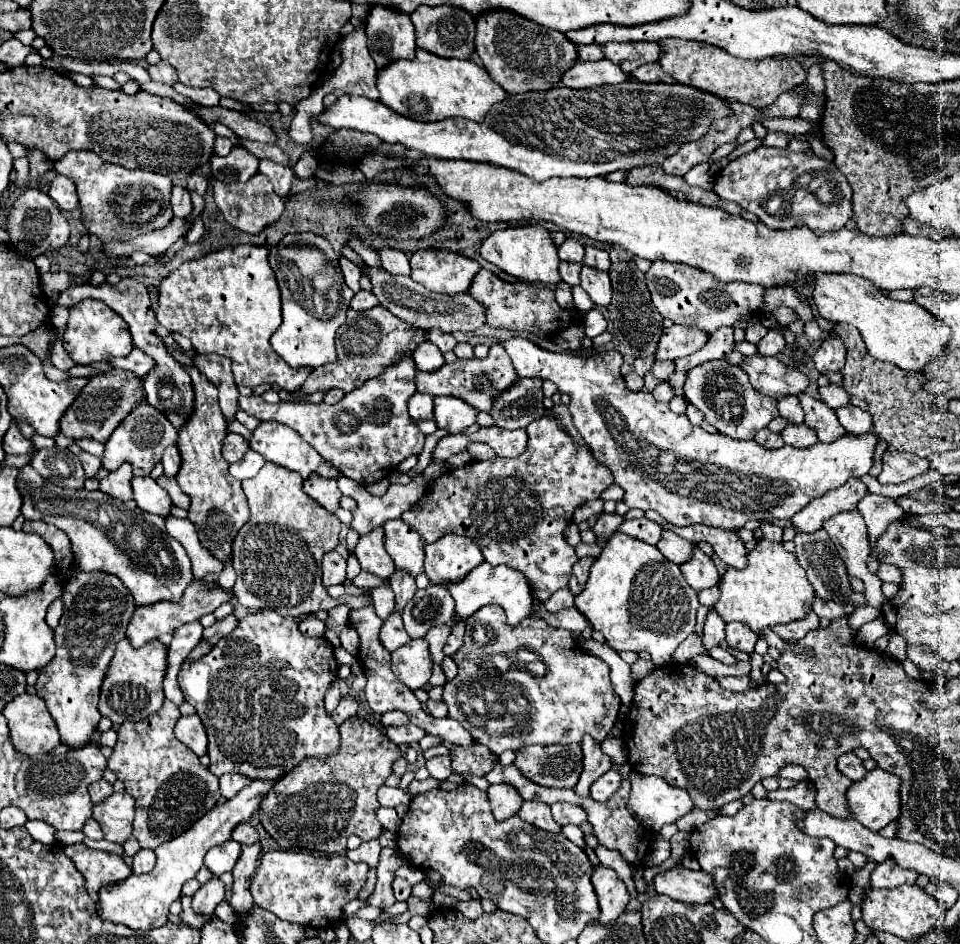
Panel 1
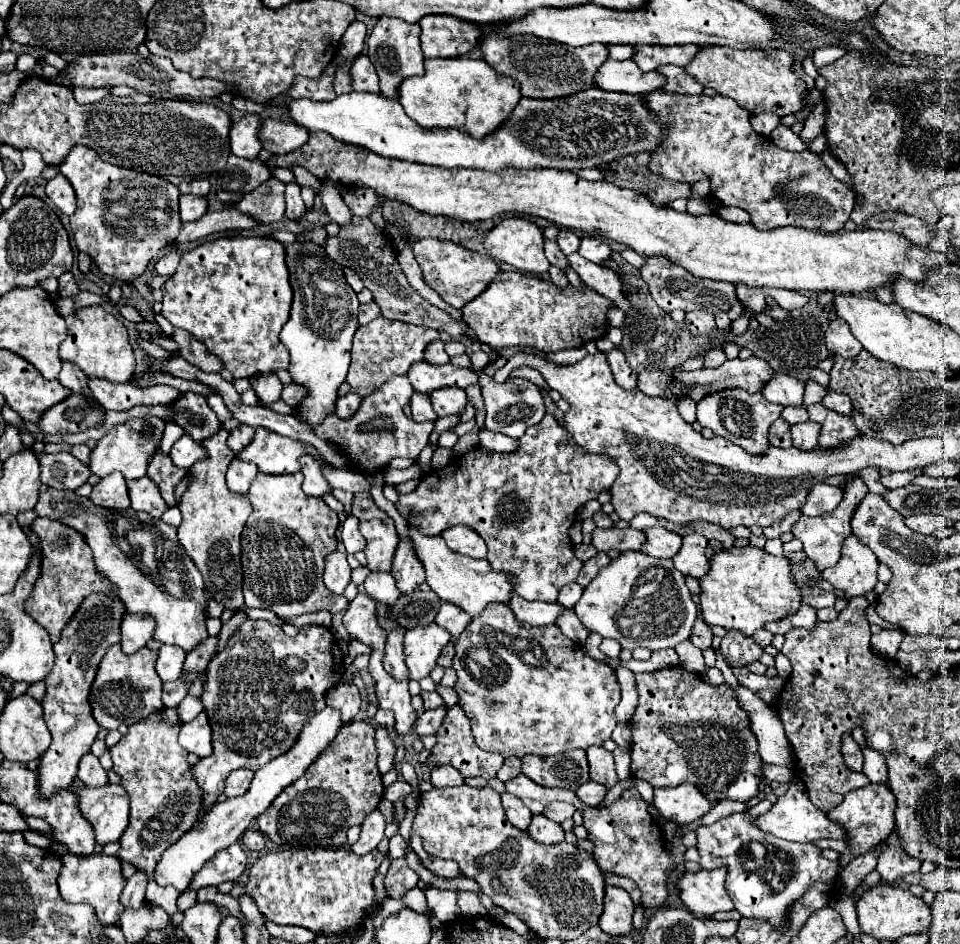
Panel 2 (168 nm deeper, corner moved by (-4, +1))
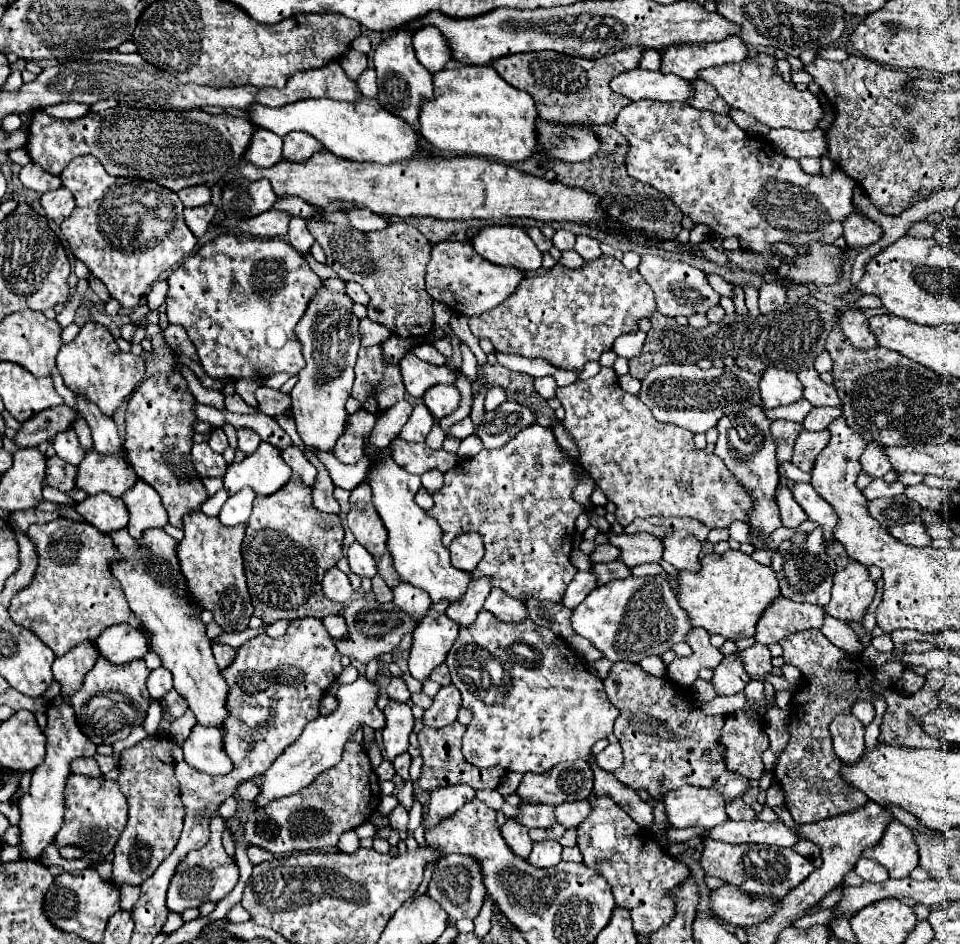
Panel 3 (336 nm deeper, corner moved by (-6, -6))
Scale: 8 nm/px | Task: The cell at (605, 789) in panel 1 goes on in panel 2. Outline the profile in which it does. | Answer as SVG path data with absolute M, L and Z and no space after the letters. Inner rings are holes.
M589 780L589 782L583 784L575 794L577 794L585 804L589 804L589 806L599 806L599 804L605 800L607 792L609 792L609 790L605 790L605 786Z

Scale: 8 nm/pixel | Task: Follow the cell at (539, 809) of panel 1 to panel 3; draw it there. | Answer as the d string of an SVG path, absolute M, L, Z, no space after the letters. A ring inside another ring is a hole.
M539 841L533 845L533 851L529 855L529 863L537 865L539 869L549 869L561 861L561 845L559 841Z

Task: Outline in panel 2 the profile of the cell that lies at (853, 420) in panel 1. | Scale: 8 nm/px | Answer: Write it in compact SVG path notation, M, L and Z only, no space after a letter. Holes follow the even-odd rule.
M829 390L827 396L823 398L823 406L827 406L833 412L845 414L845 416L851 416L853 414L853 404L849 402L849 398L845 398L845 394L837 394L833 390Z

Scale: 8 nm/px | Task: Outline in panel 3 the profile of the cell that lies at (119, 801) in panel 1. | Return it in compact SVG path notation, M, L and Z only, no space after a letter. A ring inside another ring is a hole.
M71 773L65 785L65 819L61 831L55 837L59 847L75 845L83 851L109 855L123 833L127 823L127 803L123 793L119 791L117 781L109 781L105 775L101 777L83 777Z

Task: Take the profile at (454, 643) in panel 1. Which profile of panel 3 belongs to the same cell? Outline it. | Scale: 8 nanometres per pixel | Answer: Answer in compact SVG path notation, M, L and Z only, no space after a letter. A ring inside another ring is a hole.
M443 663L443 665L439 665L433 673L431 673L431 677L429 677L431 681L435 681L435 683L439 683L439 685L449 685L451 683L451 679L449 679L449 671L447 671L447 665Z

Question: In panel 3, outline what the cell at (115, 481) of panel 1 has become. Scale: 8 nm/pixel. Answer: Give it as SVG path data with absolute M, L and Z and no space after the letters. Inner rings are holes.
M107 493L91 495L85 501L77 503L75 509L87 523L91 523L93 527L97 527L103 533L119 531L129 521L129 513L127 513L123 501L115 499Z

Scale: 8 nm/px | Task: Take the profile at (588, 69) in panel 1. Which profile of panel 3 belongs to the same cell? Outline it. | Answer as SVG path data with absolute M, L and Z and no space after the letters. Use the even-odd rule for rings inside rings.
M633 69L617 75L611 81L611 89L629 97L631 101L639 99L655 99L655 101L681 101L687 103L695 89L691 81L683 81L681 77L659 73L659 71L643 71Z

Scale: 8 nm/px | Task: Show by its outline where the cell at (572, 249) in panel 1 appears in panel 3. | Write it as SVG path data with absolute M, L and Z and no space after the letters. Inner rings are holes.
M557 229L551 241L553 241L553 245L555 245L559 251L565 251L565 249L573 249L573 245L575 245L575 235L573 235L571 231Z

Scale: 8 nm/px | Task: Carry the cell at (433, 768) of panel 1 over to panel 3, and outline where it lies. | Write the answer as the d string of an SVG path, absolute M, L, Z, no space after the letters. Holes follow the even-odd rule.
M451 785L431 791L427 813L421 817L421 827L423 829L435 827L439 821L453 815L473 797L475 797L475 789L471 789L469 785Z

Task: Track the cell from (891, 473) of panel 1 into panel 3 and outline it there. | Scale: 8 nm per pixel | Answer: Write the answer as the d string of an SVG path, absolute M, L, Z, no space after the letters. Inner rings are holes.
M873 479L865 489L863 489L863 497L871 499L879 499L879 497L895 497L901 495L905 491L905 485L901 481L895 483L885 483L883 479Z

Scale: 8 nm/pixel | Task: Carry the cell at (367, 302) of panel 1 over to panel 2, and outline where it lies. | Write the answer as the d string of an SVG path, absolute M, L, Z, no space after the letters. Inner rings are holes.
M371 300L367 304L359 306L359 324L367 324L371 320L375 320L381 314L381 308Z

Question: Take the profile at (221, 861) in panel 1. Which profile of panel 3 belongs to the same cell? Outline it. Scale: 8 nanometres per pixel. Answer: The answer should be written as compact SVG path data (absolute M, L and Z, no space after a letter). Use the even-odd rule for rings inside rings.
M221 815L209 817L209 831L211 837L205 847L187 853L187 857L179 863L179 869L175 869L175 877L171 877L169 891L167 891L167 909L173 913L181 913L185 909L199 909L203 903L213 901L219 903L227 893L233 891L233 887L239 881L239 869L235 861L225 853L221 845L221 833L225 829L225 819Z

